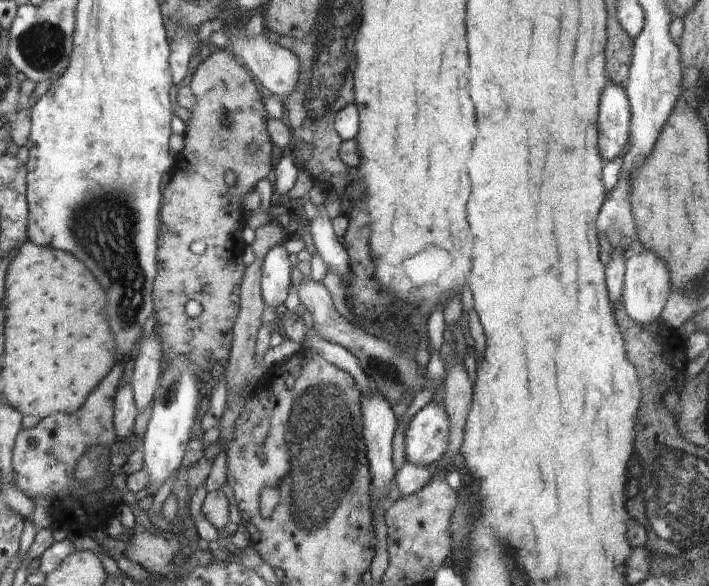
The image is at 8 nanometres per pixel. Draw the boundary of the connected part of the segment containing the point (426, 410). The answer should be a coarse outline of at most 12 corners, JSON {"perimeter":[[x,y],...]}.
{"perimeter":[[444,404],[420,409],[404,434],[405,460],[435,466],[448,450]]}

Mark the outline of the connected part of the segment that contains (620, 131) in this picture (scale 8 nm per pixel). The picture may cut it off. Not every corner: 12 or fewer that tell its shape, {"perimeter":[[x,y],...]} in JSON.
{"perimeter":[[606,83],[600,96],[598,144],[606,164],[629,140],[625,88]]}

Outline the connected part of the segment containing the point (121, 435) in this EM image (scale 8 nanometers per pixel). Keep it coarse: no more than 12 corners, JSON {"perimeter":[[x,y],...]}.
{"perimeter":[[130,382],[115,393],[114,429],[125,441],[137,417]]}

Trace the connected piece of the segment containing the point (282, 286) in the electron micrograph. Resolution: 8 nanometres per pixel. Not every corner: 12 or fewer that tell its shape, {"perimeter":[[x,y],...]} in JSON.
{"perimeter":[[284,243],[268,250],[261,279],[262,299],[274,310],[292,285]]}

